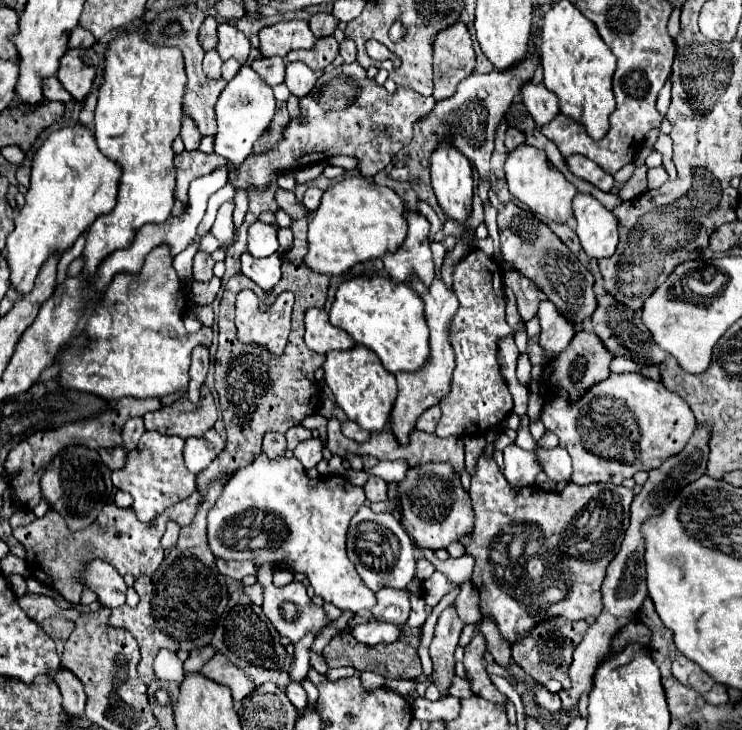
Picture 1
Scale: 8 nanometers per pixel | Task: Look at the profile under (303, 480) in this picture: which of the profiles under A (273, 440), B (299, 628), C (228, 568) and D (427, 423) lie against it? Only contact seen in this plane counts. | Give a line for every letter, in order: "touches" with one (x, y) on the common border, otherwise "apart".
A: touches (270, 458)
B: touches (266, 562)
C: touches (235, 560)
D: apart

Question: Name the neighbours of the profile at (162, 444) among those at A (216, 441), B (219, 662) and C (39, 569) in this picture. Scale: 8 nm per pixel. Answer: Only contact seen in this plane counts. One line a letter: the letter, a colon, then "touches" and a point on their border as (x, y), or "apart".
A: touches (183, 461)
B: apart
C: touches (163, 511)

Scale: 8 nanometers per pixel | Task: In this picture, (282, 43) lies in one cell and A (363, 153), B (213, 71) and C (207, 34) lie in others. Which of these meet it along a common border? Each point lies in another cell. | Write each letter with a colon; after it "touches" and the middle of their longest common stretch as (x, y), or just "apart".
A: apart
B: apart
C: apart

